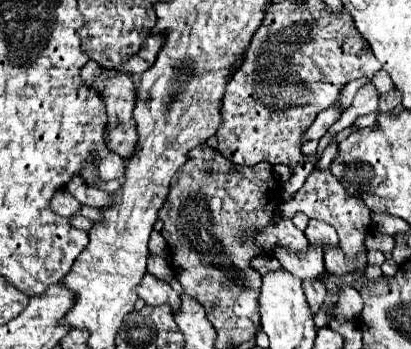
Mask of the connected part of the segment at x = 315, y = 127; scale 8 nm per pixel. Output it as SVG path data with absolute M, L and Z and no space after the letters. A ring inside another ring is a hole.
M337 99L333 107L329 107L323 113L317 115L317 119L311 125L311 129L307 129L307 133L303 135L303 143L305 141L319 141L323 137L323 133L339 119L339 115L341 115L341 111L339 111L339 99Z

